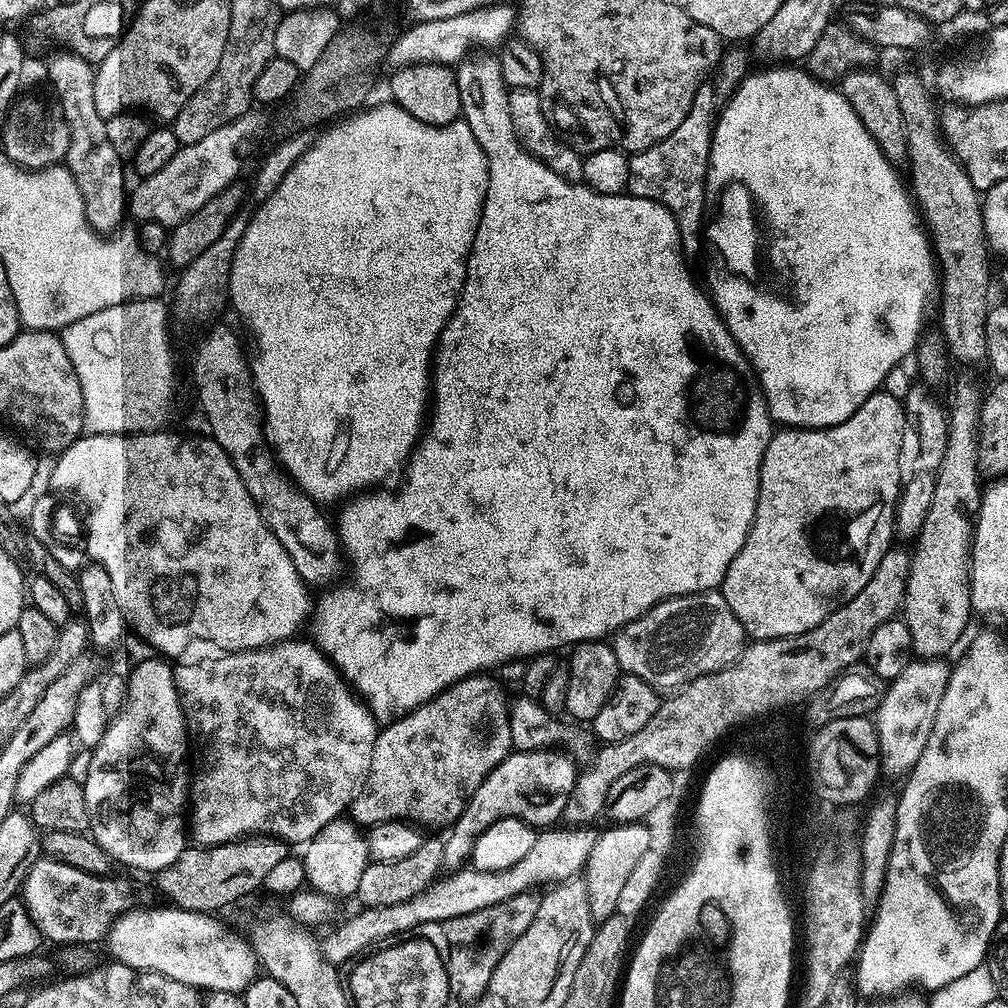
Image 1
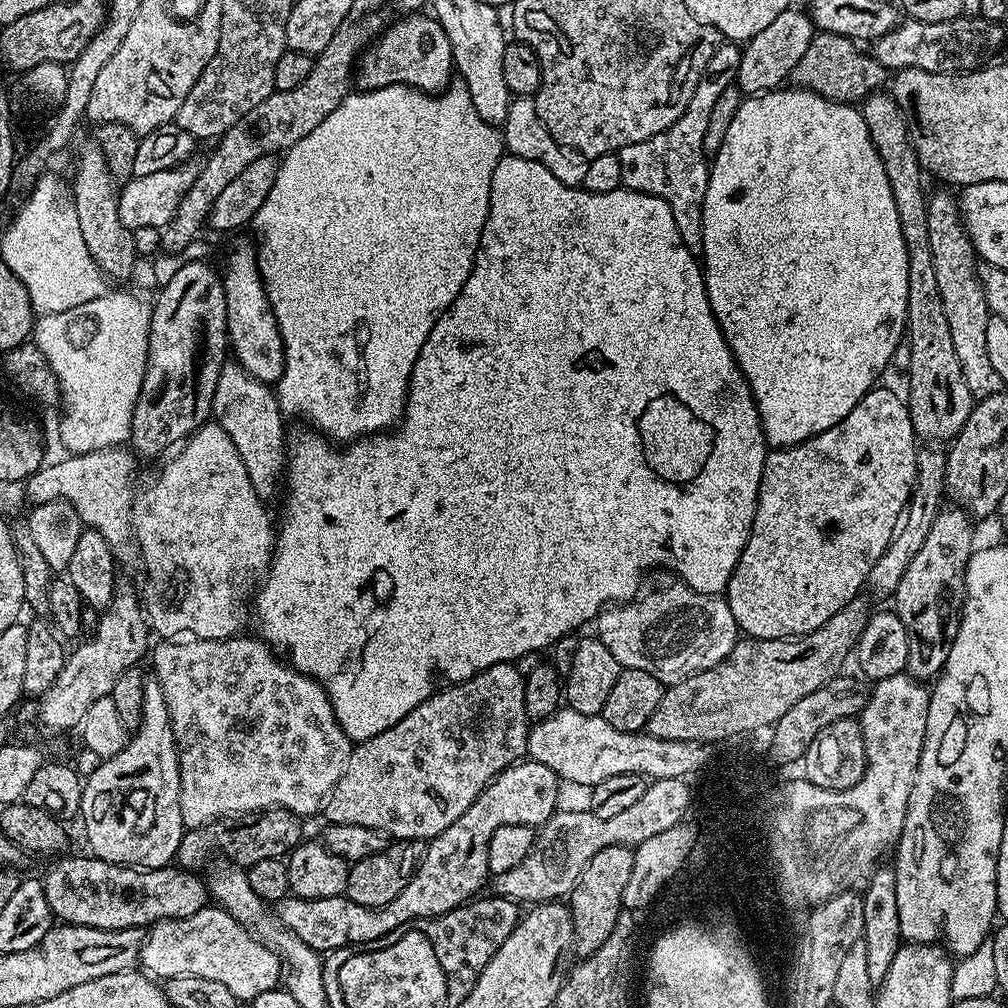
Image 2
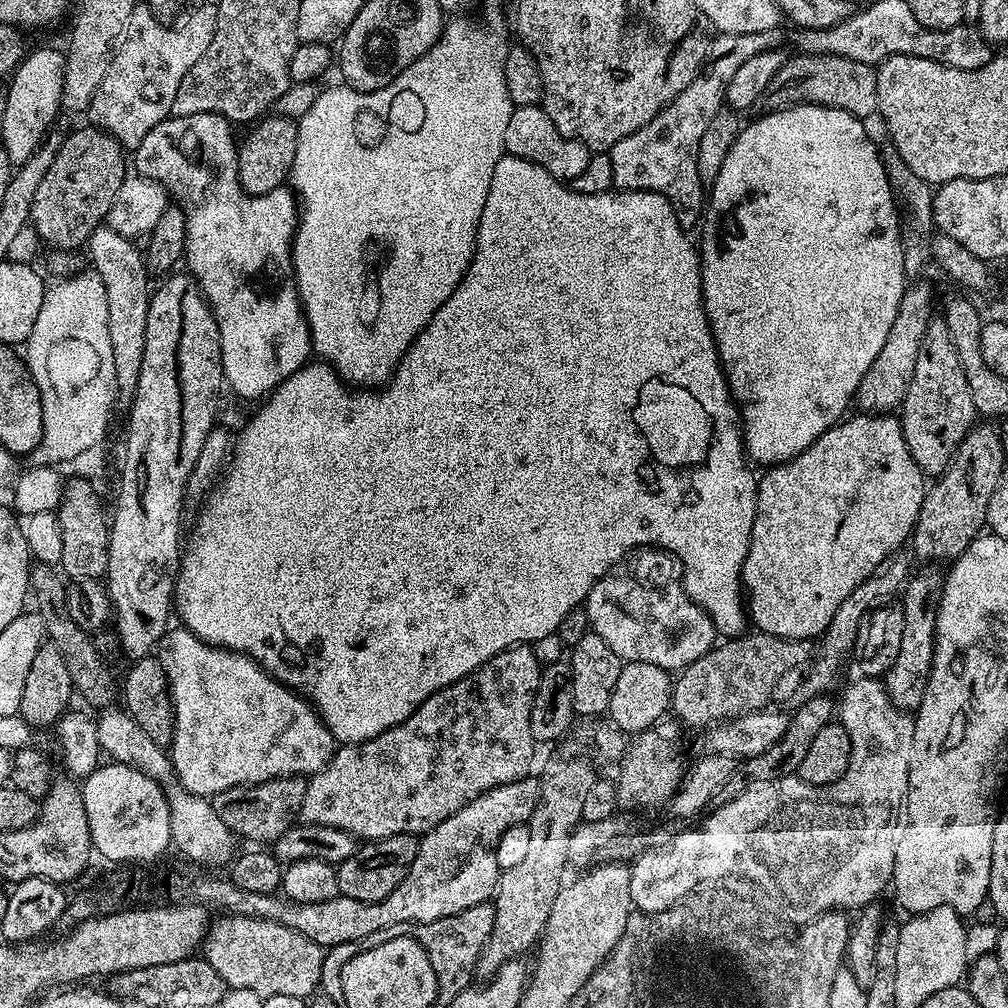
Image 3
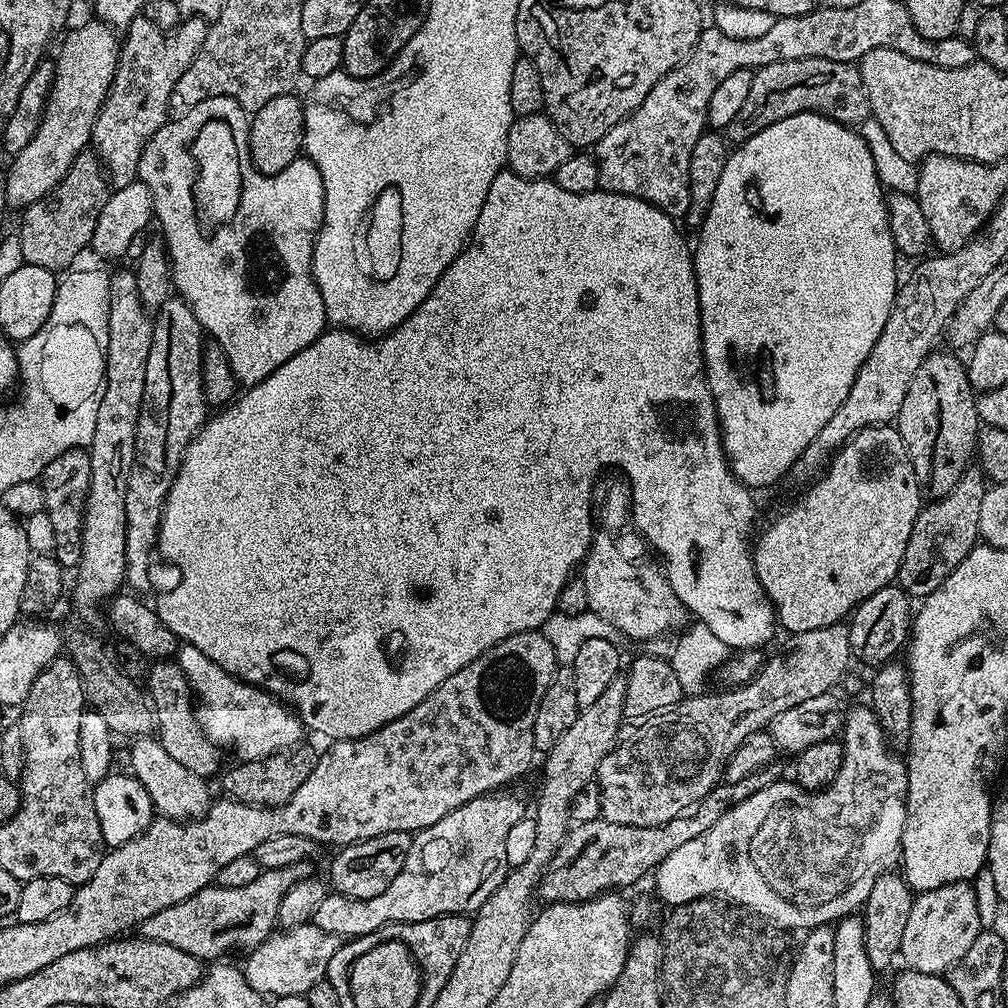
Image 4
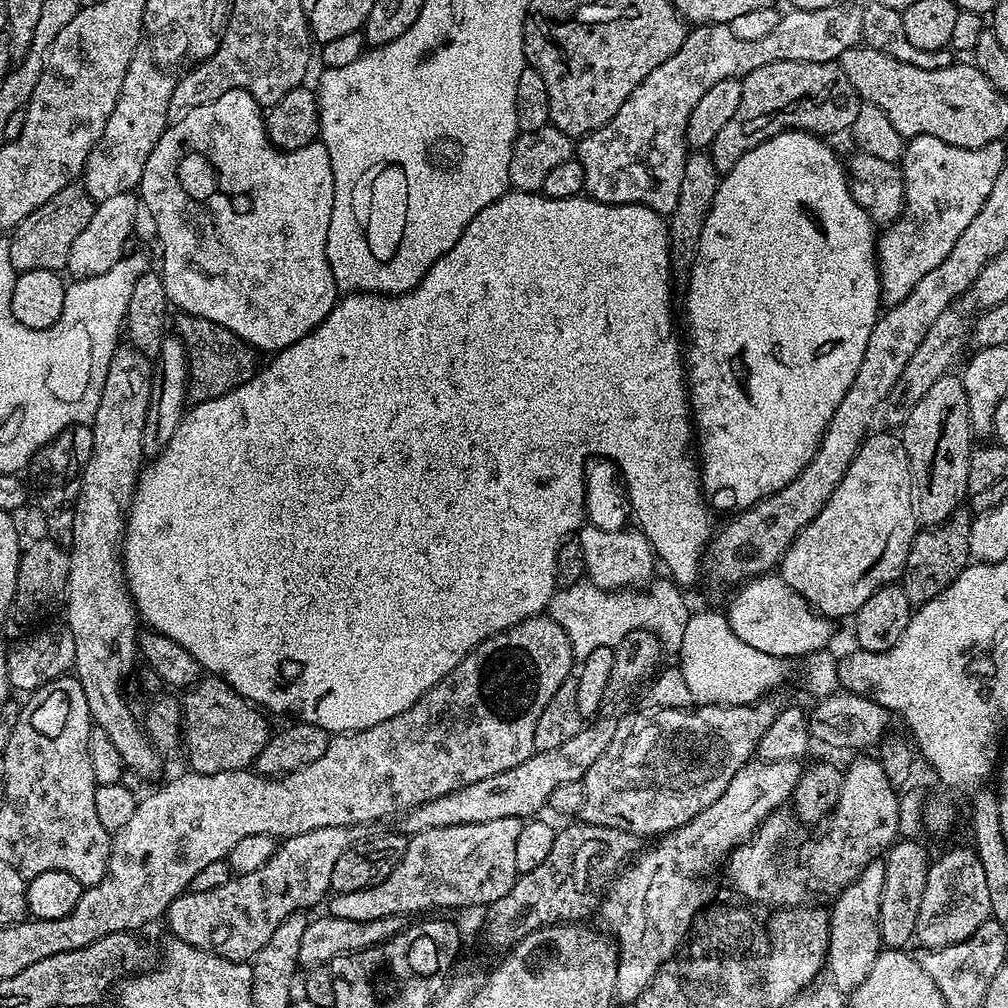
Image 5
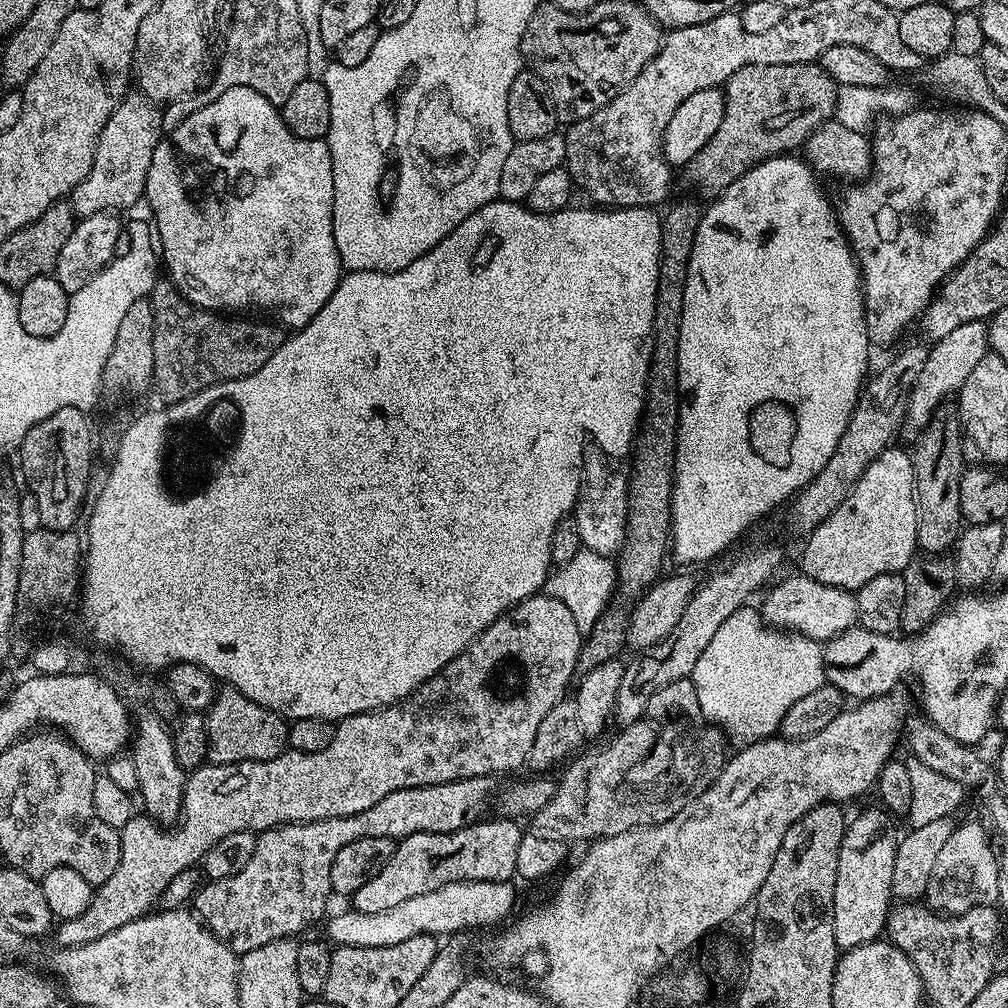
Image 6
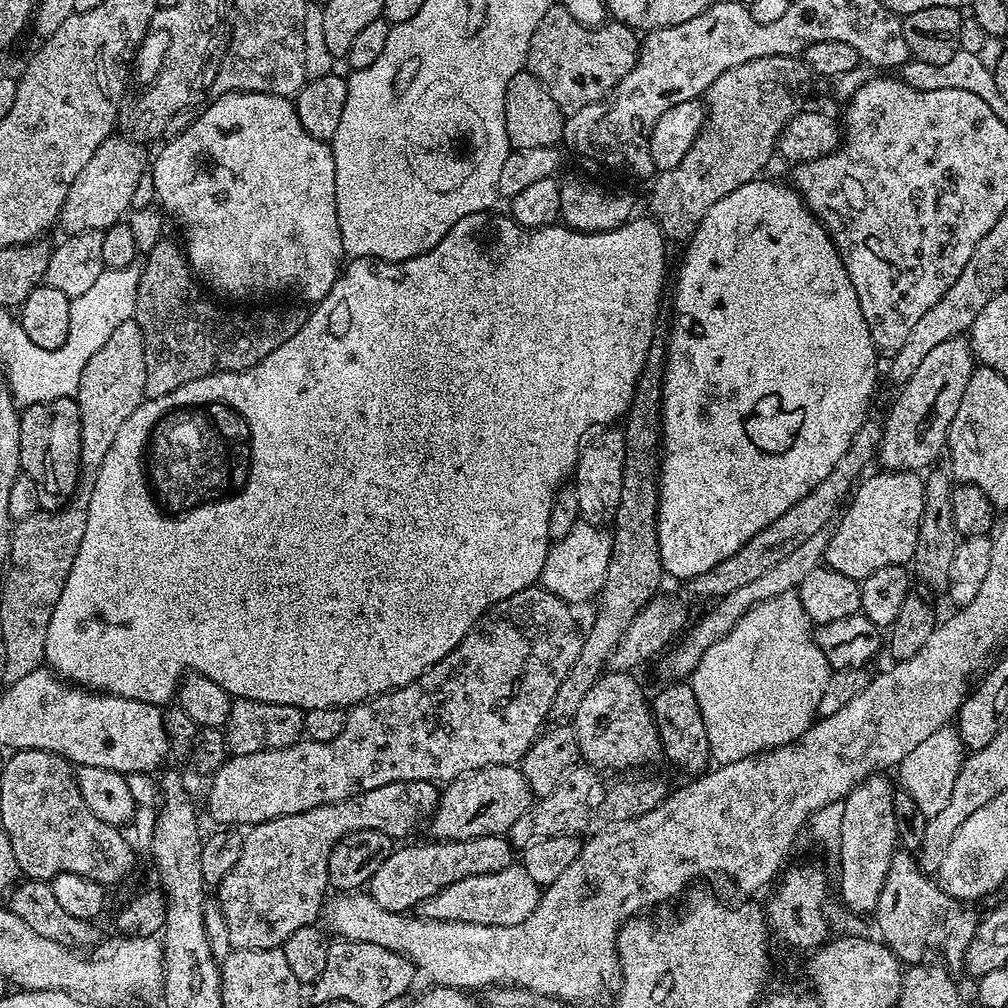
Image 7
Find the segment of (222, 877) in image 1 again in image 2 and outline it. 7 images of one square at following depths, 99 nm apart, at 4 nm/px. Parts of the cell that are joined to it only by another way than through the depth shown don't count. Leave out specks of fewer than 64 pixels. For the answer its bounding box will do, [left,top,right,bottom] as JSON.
[175,808,305,870]

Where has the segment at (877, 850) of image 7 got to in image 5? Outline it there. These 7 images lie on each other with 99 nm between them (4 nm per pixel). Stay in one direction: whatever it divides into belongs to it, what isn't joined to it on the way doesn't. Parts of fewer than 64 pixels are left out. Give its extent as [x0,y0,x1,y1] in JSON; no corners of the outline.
[826,862,884,994]

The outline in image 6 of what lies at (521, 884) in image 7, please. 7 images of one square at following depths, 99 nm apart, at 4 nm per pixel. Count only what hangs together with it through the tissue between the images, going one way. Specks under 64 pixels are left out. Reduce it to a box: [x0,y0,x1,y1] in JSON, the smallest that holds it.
[325,882,516,948]

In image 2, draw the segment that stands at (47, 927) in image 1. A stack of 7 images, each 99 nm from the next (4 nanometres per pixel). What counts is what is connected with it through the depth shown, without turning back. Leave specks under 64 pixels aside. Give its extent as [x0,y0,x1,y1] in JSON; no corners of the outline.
[42,854,209,930]

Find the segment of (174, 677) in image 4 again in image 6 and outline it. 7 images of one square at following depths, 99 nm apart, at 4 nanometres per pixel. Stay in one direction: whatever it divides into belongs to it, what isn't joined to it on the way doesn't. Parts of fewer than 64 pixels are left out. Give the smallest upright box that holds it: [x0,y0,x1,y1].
[206,686,288,764]

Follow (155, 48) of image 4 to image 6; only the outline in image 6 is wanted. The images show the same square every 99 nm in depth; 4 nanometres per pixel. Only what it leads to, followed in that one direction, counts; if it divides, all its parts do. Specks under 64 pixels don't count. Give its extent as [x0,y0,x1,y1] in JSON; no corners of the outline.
[70,95,162,217]

